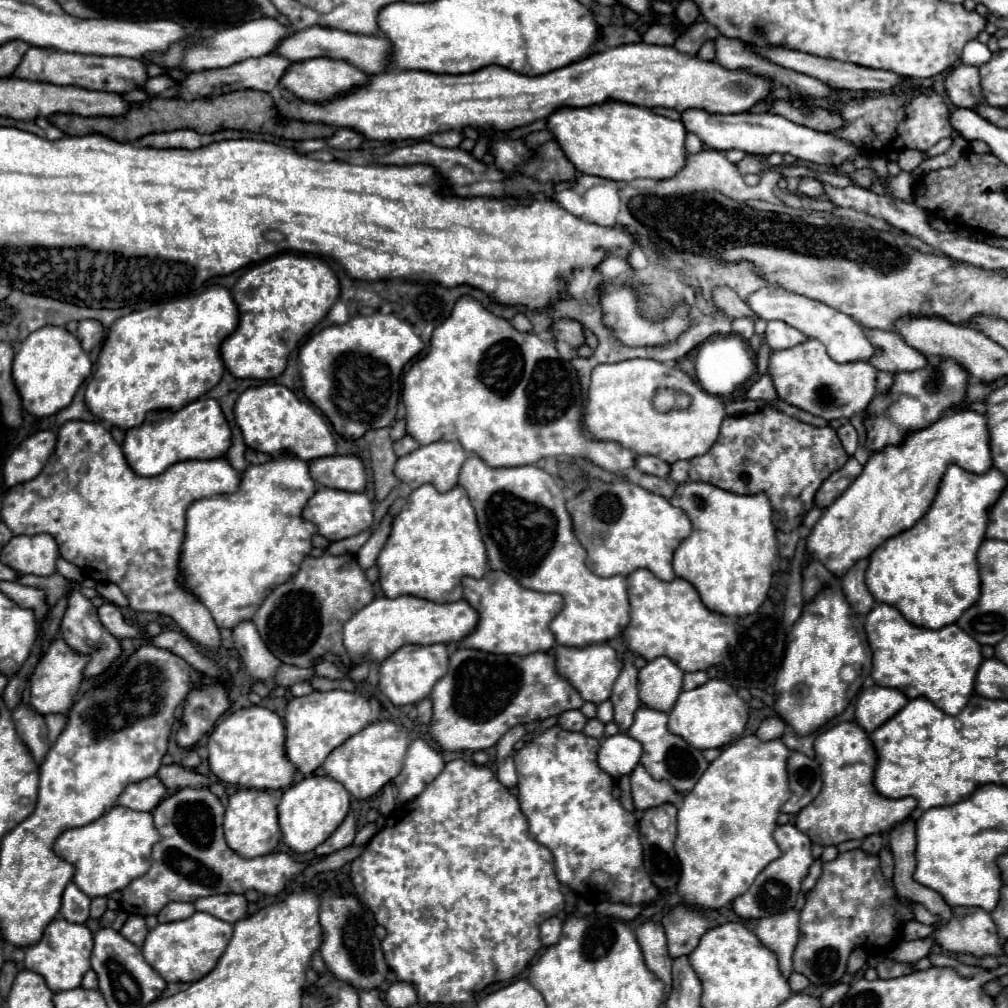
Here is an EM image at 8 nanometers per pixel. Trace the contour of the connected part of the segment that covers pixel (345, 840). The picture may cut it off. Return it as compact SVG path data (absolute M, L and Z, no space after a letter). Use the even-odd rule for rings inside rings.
M348 814L346 820L336 828L336 832L324 844L320 844L314 852L318 856L328 856L336 850L342 850L342 848L350 846L354 842L354 836L356 836L356 822L354 822L354 816Z

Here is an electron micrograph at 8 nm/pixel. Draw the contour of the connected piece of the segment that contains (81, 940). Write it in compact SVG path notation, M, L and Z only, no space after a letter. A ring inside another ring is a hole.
M56 918L46 926L42 940L26 948L24 968L44 976L52 992L72 990L80 986L86 970L90 968L90 954L92 954L92 932L84 924L72 924L64 918Z

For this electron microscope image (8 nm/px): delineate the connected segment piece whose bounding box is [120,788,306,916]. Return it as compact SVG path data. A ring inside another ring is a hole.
M182 788L174 792L154 808L152 816L162 840L152 848L150 870L122 890L120 908L126 914L158 914L170 902L194 902L196 898L212 894L244 894L246 890L258 890L266 896L278 896L284 884L306 868L306 864L294 862L284 852L242 860L224 840L224 806L206 788Z

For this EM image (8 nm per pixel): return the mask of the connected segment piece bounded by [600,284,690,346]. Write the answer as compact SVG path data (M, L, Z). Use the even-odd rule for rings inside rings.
M600 286L602 292L602 308L604 308L604 322L608 328L614 330L616 338L626 346L656 346L656 344L668 344L674 342L690 324L688 320L688 308L676 308L670 318L664 322L650 322L638 312L636 306L636 292L630 286Z

